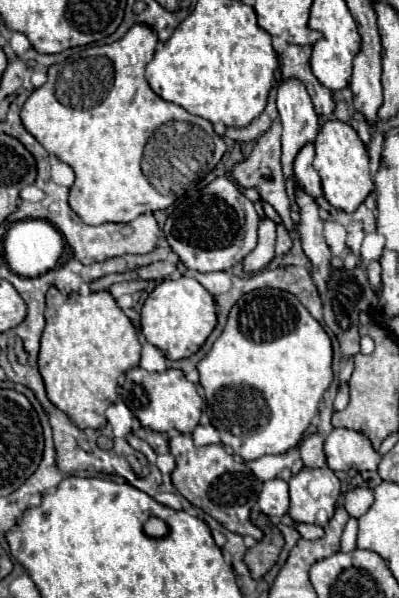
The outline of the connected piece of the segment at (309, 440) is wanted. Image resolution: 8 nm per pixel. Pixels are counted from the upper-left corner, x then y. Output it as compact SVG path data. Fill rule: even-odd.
M313 433L305 437L299 445L301 459L305 467L325 467L325 451L323 451L323 437L319 433Z

